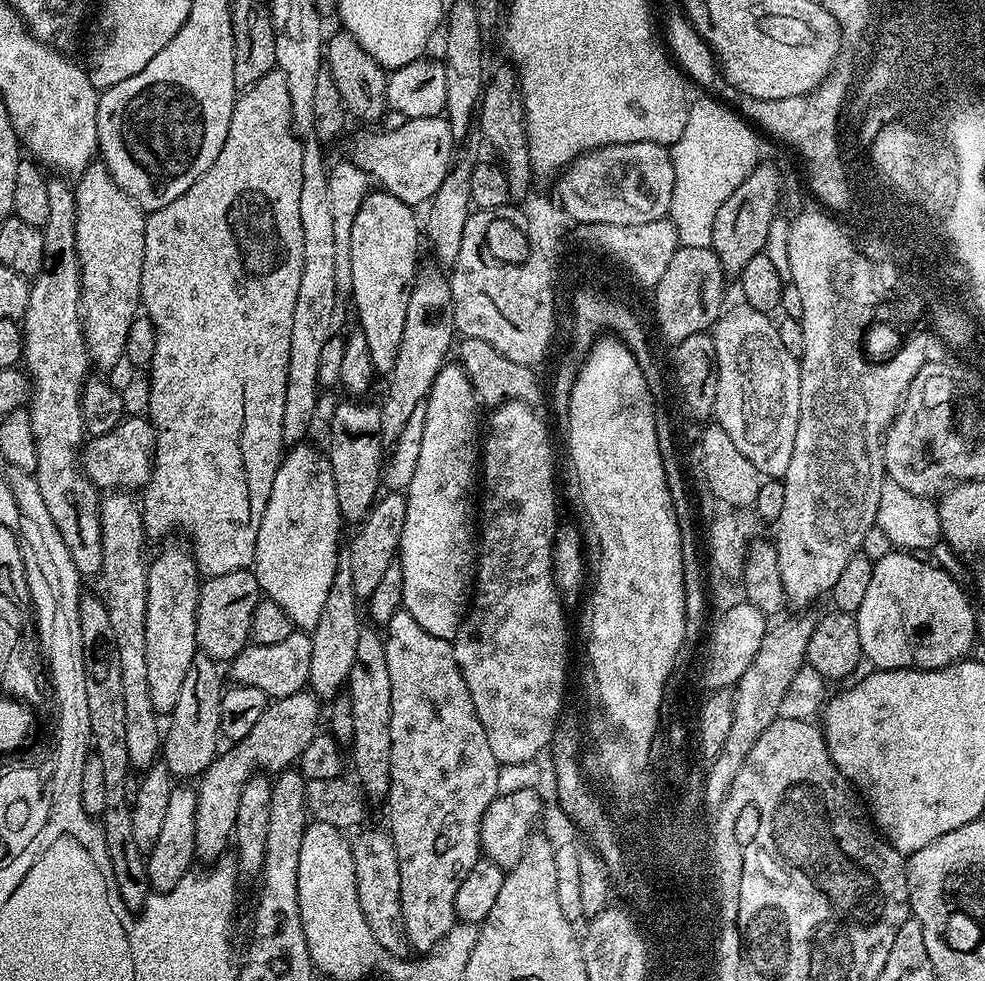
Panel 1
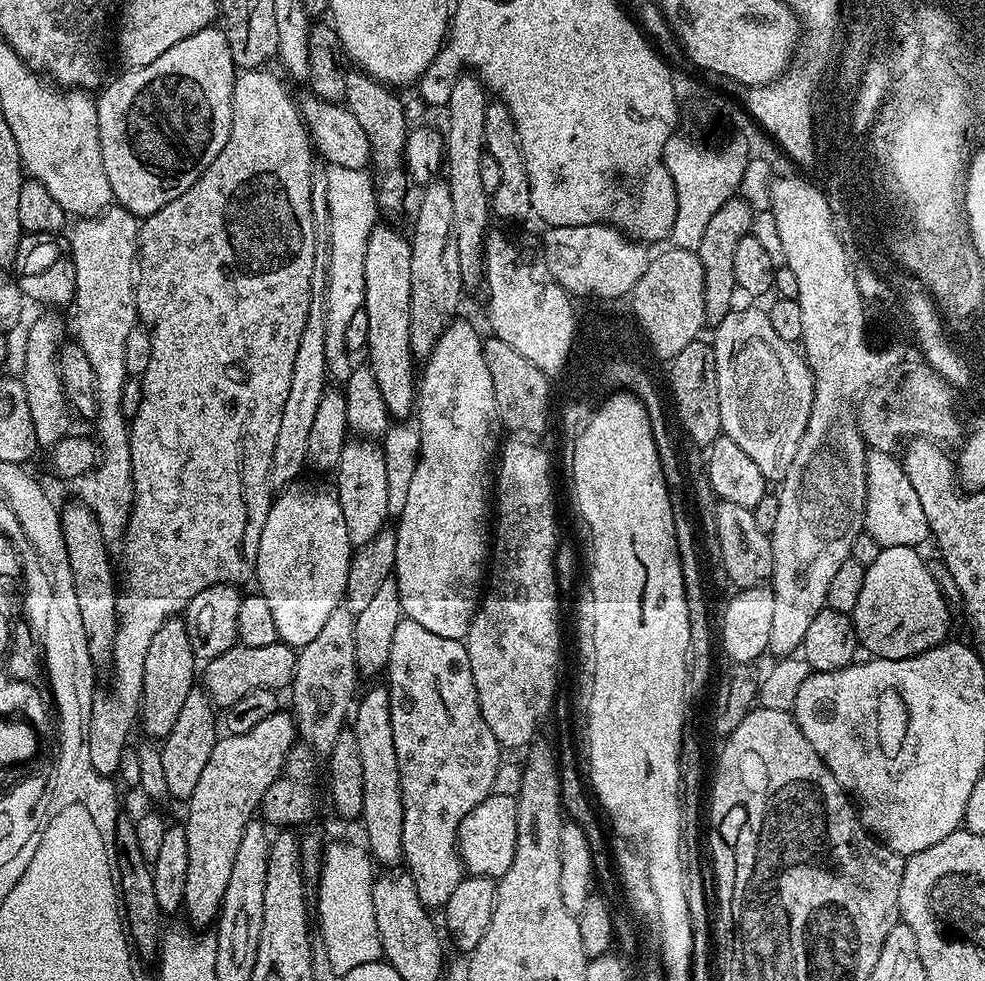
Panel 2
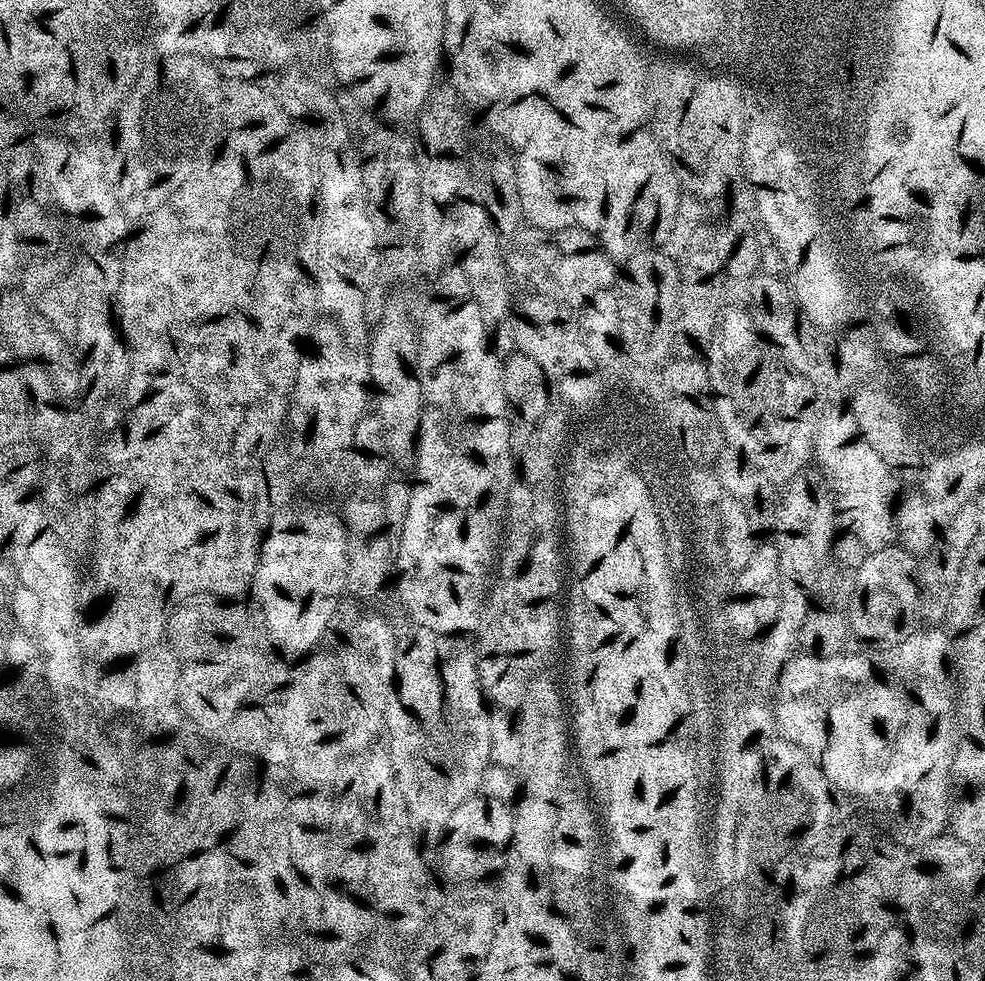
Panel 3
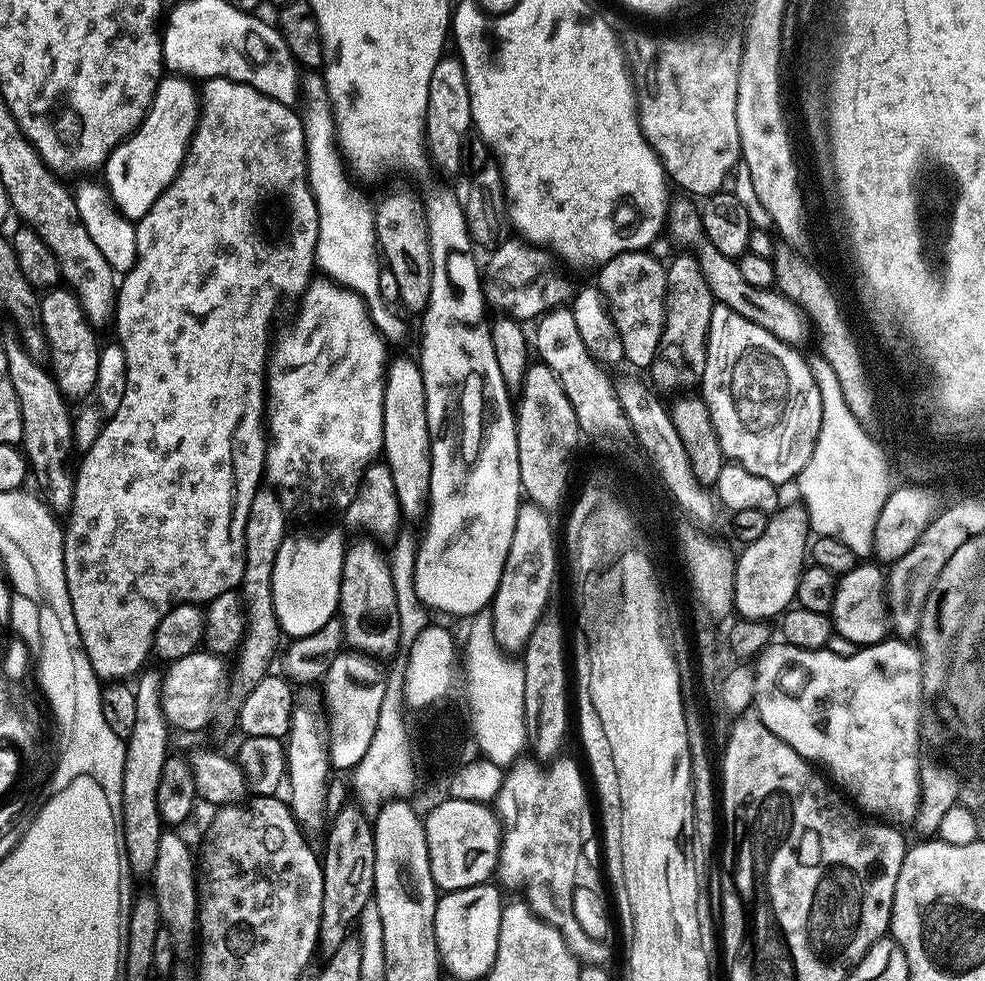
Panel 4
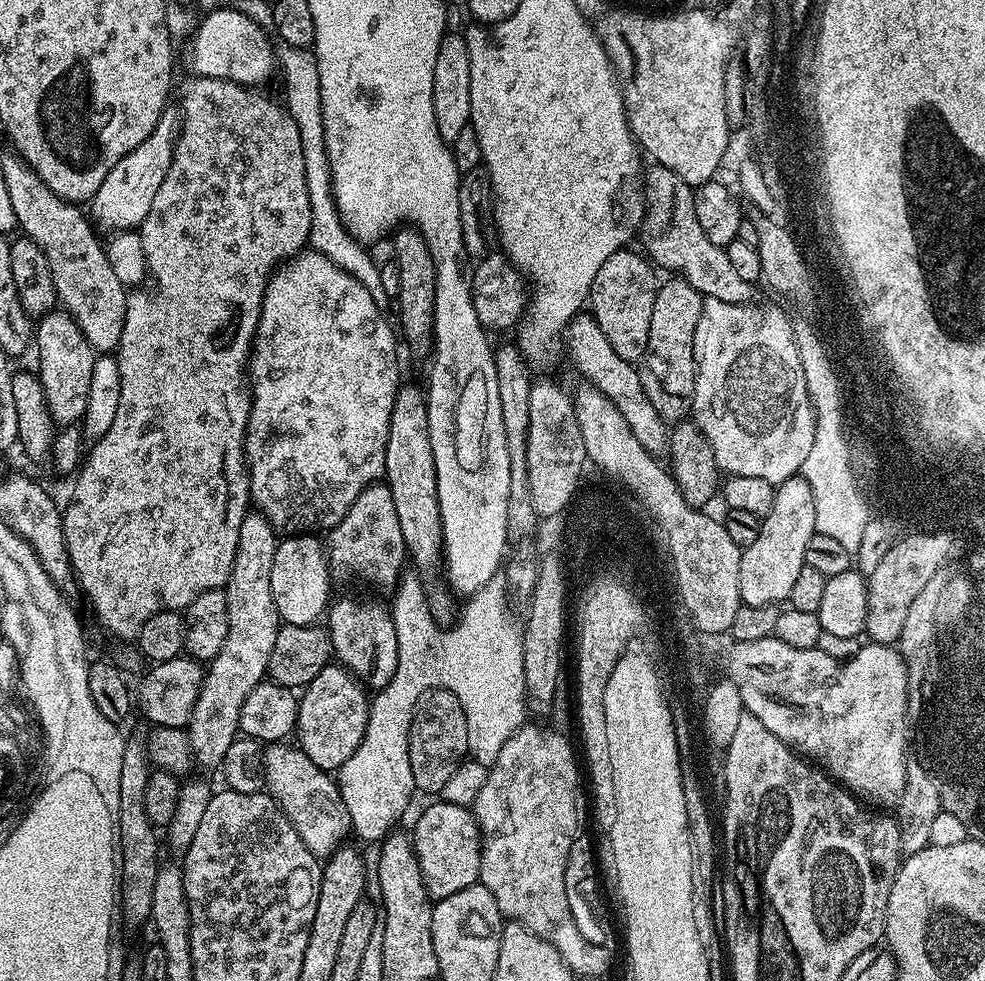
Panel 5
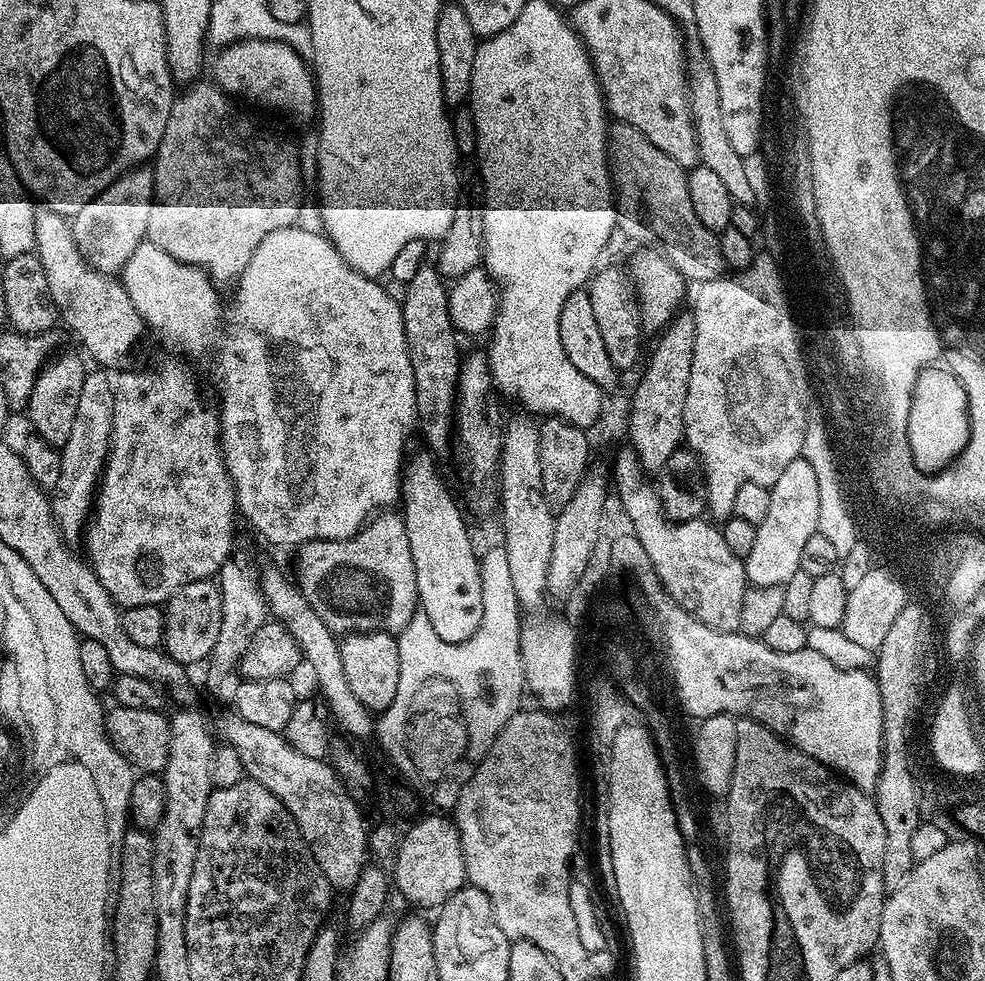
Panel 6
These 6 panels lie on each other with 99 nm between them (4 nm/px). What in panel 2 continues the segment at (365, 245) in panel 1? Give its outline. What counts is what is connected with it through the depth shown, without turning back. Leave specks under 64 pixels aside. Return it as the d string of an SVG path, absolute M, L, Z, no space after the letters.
M384 222L377 223L366 246L364 310L369 323L367 367L374 370L389 417L408 418L418 400L418 372L412 369L410 350L410 250L409 237Z

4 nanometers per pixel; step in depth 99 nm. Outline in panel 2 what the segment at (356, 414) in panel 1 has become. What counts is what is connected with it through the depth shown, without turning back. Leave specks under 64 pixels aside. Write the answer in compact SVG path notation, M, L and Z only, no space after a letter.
M372 438L349 439L336 464L334 475L342 518L346 518L346 534L350 534L353 549L361 548L366 542L370 542L370 538L374 538L374 534L381 532L390 520L383 447Z

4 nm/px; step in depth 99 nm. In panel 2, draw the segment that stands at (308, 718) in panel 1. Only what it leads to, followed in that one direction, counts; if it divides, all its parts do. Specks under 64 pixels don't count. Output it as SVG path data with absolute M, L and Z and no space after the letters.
M277 710L274 714L270 714L270 718L266 718L263 722L258 722L258 726L254 726L254 730L246 730L246 734L234 734L233 736L224 734L217 739L214 750L210 750L210 759L206 762L202 774L198 778L198 786L194 786L194 794L186 802L188 808L188 817L182 820L182 827L186 830L186 894L184 895L183 915L188 915L188 920L197 929L204 928L213 923L216 917L220 915L220 907L222 906L222 898L226 894L226 882L230 882L230 869L234 866L234 853L238 850L239 844L242 843L242 833L246 830L246 822L250 822L258 812L261 802L264 801L266 790L270 786L274 786L276 780L281 779L282 773L285 771L285 757L288 757L290 750L298 740L296 730L296 721L293 720L291 711Z

